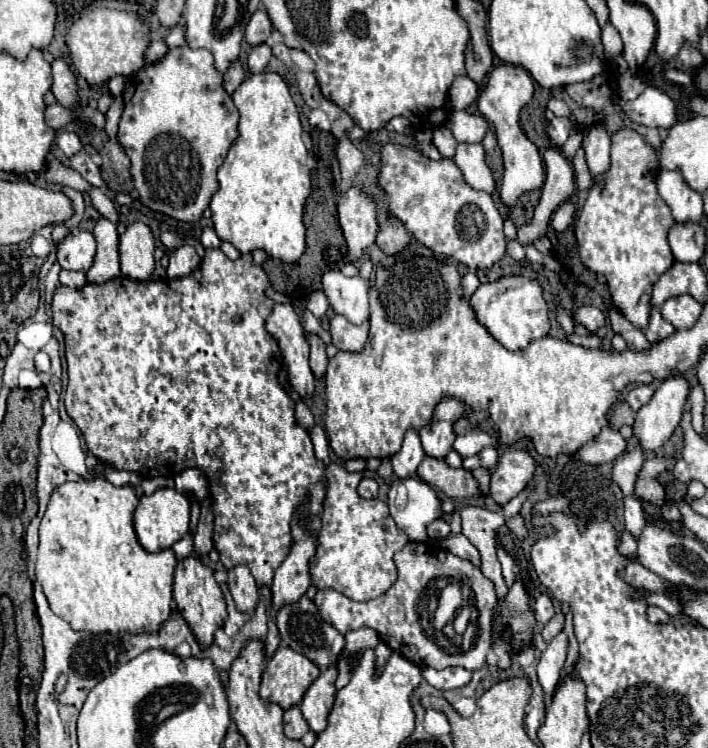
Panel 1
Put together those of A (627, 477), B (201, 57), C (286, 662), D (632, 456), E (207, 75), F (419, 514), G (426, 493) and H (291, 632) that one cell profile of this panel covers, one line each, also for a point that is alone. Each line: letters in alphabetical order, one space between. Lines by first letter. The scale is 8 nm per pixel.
A D
B E
C
F G
H

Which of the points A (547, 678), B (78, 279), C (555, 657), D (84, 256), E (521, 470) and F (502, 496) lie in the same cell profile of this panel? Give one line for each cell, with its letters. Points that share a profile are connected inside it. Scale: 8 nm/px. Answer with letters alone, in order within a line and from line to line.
A C
B
D
E F

